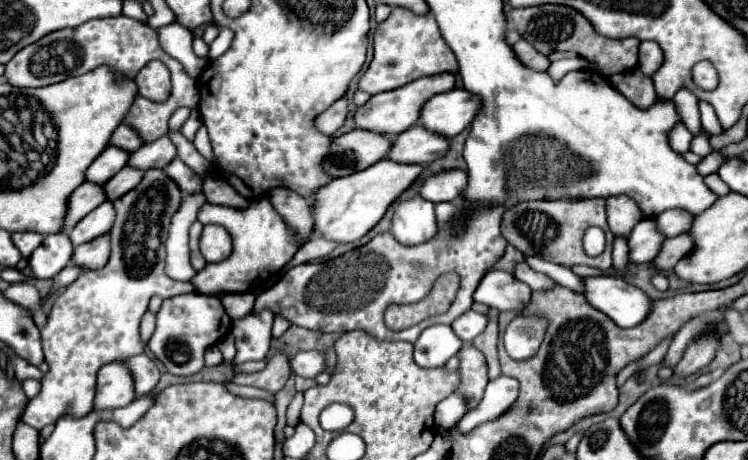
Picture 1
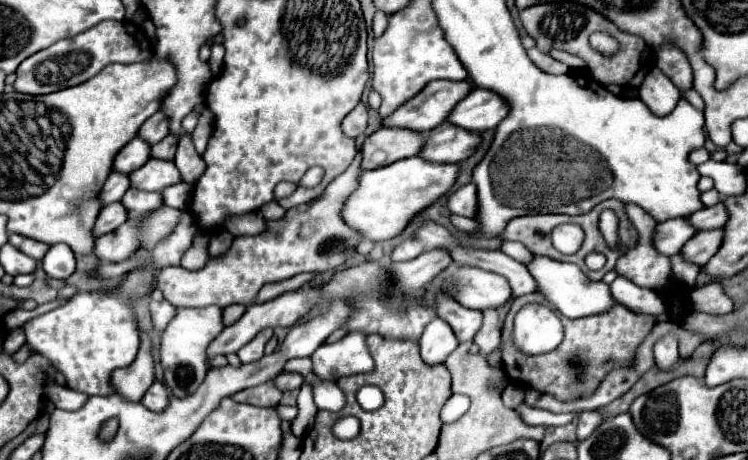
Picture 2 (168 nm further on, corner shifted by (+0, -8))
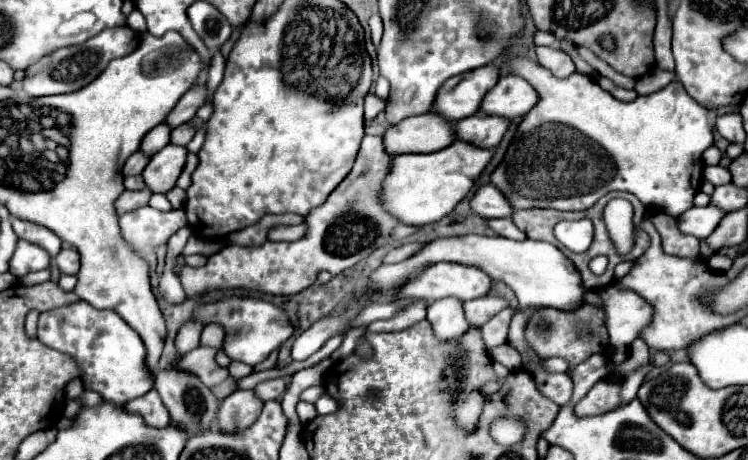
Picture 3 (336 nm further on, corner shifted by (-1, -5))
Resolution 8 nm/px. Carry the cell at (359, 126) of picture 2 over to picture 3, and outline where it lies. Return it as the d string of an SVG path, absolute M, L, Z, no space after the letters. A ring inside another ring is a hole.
M366 95L366 101L364 101L364 121L372 121L382 109L384 109L384 101L382 99L378 99L376 95Z

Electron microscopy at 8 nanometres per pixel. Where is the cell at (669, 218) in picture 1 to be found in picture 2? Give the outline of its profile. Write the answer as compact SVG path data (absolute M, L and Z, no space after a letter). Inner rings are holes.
M719 202L715 206L701 208L699 212L691 214L689 220L697 230L713 230L713 228L721 228L725 220L729 220L729 212L725 212L725 204Z

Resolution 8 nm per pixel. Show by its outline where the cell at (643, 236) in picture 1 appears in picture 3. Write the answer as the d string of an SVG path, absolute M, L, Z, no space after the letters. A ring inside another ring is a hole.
M714 205L692 207L678 217L678 229L682 235L692 235L696 239L706 239L722 219L722 211Z

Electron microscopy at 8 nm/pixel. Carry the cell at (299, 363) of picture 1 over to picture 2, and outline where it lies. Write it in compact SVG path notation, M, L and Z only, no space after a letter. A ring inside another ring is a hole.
M281 372L281 374L273 380L273 384L275 384L281 392L285 392L285 390L295 390L295 388L301 388L303 376L297 374L297 372Z

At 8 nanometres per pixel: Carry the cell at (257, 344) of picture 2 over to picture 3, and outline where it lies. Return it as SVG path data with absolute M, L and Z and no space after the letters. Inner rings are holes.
M252 297L223 298L218 303L200 307L192 317L198 317L204 325L208 325L212 321L224 325L224 329L226 329L224 353L232 361L242 361L252 367L262 363L270 355L270 351L278 349L294 333L290 321L282 309L278 309L272 303L266 303L262 299L253 299Z

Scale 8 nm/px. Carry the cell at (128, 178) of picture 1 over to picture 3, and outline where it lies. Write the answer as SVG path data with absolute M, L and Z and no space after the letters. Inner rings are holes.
M166 145L156 155L152 155L150 163L142 171L146 187L152 193L172 191L176 187L184 163L186 163L186 147Z

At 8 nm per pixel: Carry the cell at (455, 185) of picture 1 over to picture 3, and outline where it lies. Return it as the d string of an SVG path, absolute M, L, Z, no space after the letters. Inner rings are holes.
M490 183L482 185L476 189L476 193L470 199L470 209L484 217L484 219L492 219L492 217L510 217L512 209L508 205L508 201L502 197L502 193L498 193L498 189L494 189Z

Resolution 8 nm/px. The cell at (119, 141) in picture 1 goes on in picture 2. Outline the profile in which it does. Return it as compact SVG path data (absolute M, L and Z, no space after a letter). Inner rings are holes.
M157 112L155 116L151 116L139 130L139 136L143 140L147 140L149 144L155 144L159 140L163 140L169 134L169 120L163 112Z

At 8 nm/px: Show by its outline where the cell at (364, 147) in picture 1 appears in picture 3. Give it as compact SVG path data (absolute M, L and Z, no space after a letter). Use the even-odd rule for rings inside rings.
M426 113L426 115L414 115L414 117L406 117L406 121L400 121L398 125L390 125L382 137L384 143L384 151L388 155L402 155L402 153L432 153L438 151L446 145L450 145L454 141L454 137L450 137L450 121L444 121L440 115L436 113Z

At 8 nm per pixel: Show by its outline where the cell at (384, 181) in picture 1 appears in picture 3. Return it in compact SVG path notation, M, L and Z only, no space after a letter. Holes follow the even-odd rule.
M454 141L446 149L434 153L396 155L388 165L382 189L378 191L378 205L404 225L420 227L426 223L440 221L456 207L460 199L468 195L476 177L482 173L490 157L492 151L474 149L472 145L462 145L460 141Z

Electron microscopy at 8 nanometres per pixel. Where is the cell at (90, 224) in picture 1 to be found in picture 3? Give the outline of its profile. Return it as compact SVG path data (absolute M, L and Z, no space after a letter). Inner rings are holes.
M142 189L142 191L138 191L138 193L124 191L124 193L116 199L116 203L114 203L116 213L118 213L118 215L124 215L124 213L130 213L130 211L134 211L134 209L138 209L138 207L144 207L144 205L148 203L150 195L152 195L152 193L150 193L148 189Z

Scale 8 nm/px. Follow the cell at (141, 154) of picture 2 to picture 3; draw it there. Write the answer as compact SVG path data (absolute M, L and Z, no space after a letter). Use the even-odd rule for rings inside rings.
M160 123L160 125L156 125L152 131L148 131L144 135L138 151L142 151L144 155L152 157L154 153L158 153L168 143L168 139L170 139L170 127L164 125L164 123Z

